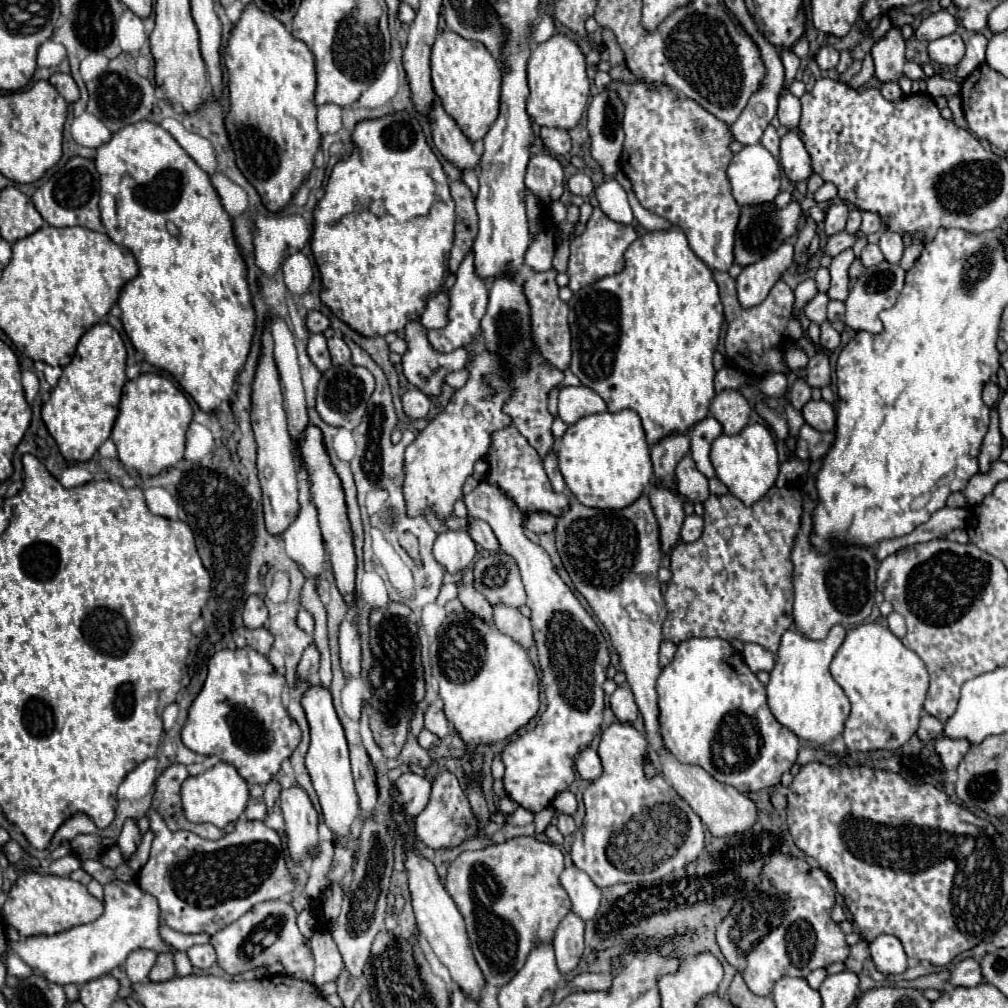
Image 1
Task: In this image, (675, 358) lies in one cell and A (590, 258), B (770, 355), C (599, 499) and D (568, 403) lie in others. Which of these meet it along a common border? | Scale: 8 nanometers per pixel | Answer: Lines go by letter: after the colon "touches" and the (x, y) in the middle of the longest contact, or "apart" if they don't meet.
A: touches (613, 273)
B: touches (718, 295)
C: touches (638, 417)
D: touches (598, 395)

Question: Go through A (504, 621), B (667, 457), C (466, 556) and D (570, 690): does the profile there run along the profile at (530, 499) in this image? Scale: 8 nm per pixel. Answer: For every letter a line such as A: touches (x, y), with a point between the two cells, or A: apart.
A: apart
B: apart
C: apart
D: touches (505, 494)

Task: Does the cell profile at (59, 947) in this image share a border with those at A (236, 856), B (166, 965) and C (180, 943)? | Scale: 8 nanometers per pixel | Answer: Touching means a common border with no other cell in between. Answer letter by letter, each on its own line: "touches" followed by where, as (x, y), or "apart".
A: touches (154, 897)
B: touches (173, 959)
C: touches (166, 942)

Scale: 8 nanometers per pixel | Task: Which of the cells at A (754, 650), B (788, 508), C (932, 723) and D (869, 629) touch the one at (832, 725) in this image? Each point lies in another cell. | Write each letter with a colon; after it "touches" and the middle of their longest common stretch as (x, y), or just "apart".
A: touches (774, 663)
B: touches (779, 641)
C: apart
D: touches (838, 683)

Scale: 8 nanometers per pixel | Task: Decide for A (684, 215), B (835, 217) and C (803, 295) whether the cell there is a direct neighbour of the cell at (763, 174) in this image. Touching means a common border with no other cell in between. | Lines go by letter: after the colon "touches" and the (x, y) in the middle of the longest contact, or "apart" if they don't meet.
A: touches (729, 182)
B: apart
C: apart

